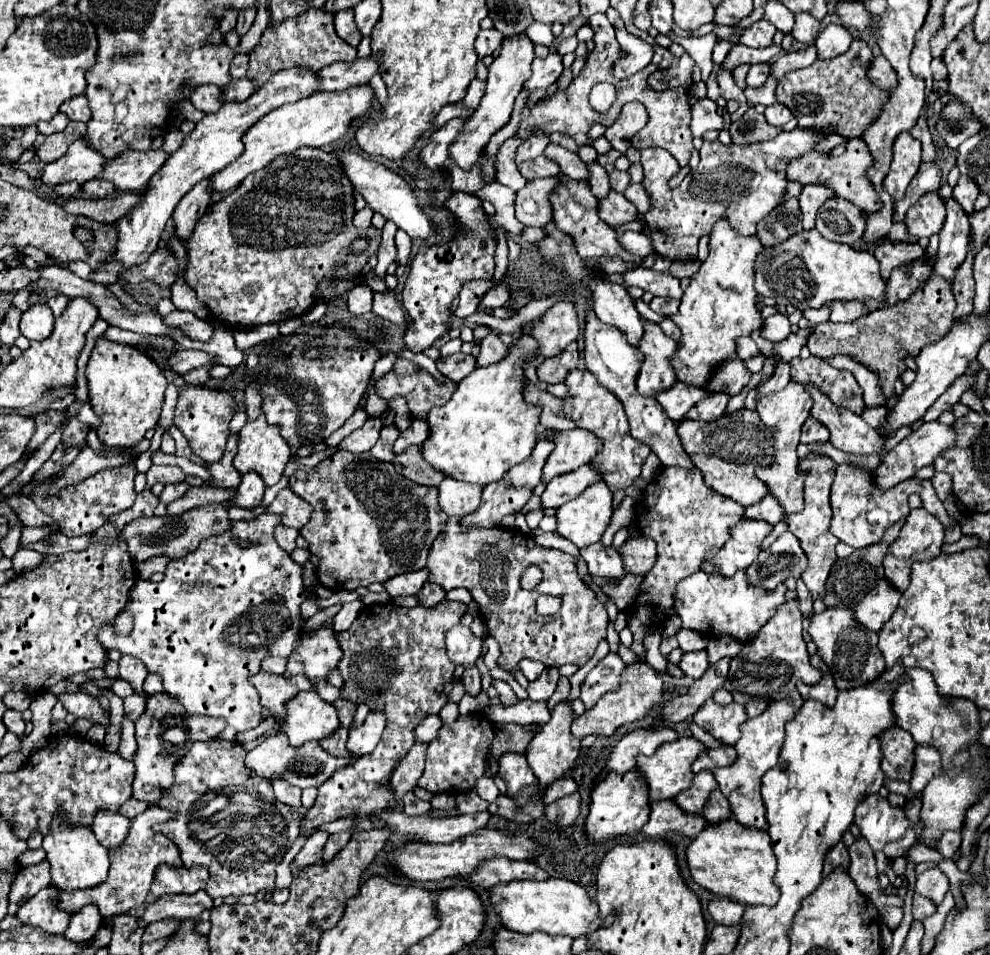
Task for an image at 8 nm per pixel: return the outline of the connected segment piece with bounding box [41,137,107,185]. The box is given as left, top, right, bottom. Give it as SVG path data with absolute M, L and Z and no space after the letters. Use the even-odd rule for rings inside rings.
M81 137L79 141L71 143L71 149L61 159L45 165L41 179L45 185L57 185L65 181L83 183L97 177L105 163L107 159L95 151L85 137Z

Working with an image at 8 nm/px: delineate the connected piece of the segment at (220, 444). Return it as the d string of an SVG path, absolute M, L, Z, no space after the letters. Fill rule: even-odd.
M183 385L175 409L175 425L189 441L189 447L207 463L221 461L229 435L229 421L235 415L235 399L229 391L211 389L205 385Z

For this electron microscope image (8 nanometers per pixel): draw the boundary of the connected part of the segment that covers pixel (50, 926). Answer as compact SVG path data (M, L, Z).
M55 885L43 887L17 911L17 919L23 925L39 927L45 929L47 933L65 933L69 917L71 917L69 911L59 909L59 889Z

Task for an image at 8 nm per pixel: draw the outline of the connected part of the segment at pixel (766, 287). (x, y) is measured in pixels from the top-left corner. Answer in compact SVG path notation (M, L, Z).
M817 229L801 231L797 237L787 239L783 245L767 247L759 255L755 267L755 289L763 297L773 297L777 307L793 305L799 311L809 307L819 309L831 299L857 299L885 303L887 281L879 273L879 261L873 253L855 251L845 243L825 239Z

